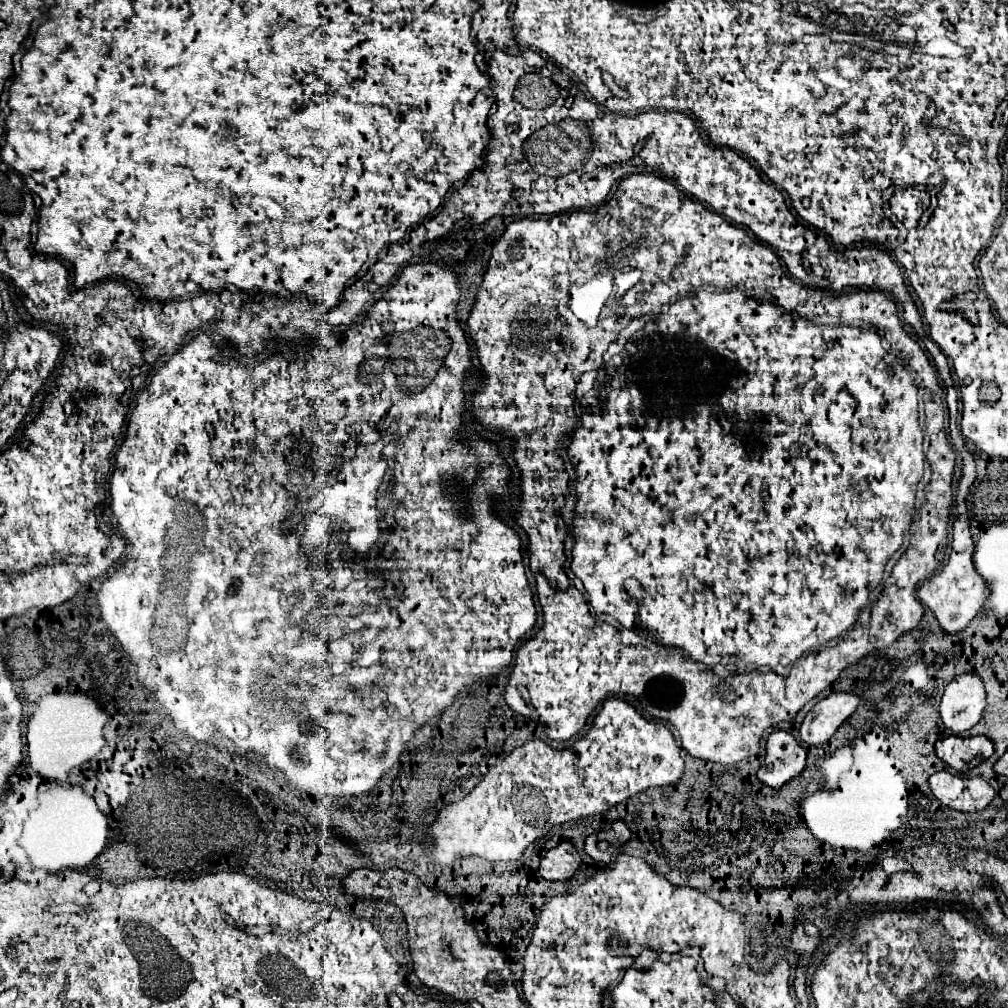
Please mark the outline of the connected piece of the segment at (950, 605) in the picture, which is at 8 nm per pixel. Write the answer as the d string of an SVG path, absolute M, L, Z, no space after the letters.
M963 456L963 476L958 482L957 494L955 494L955 518L953 518L953 552L949 556L949 562L943 566L941 572L937 572L935 576L931 576L929 580L925 580L919 590L917 590L917 598L921 600L921 604L925 608L929 608L933 612L933 616L939 620L941 628L945 632L959 632L961 628L965 628L975 614L979 612L979 608L983 606L985 598L987 598L987 586L985 580L977 574L971 554L973 554L973 540L971 540L971 532L969 532L969 520L965 518L965 486L975 482L975 466L973 466L973 458L971 456Z

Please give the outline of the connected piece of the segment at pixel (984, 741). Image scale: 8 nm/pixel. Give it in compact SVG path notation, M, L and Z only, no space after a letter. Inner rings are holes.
M947 736L935 742L935 752L957 772L967 772L993 754L993 744L985 736Z

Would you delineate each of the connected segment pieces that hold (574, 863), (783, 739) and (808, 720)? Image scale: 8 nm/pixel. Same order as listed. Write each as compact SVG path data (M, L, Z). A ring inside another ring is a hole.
M561 842L559 846L551 848L545 858L541 860L539 874L545 880L567 880L575 874L581 864L581 856L571 842Z
M773 730L767 738L765 762L757 770L757 778L771 788L779 788L803 772L805 760L807 752L791 732Z
M833 692L819 700L811 712L805 716L799 736L805 744L819 746L827 742L835 730L855 712L859 704L859 696L847 692Z

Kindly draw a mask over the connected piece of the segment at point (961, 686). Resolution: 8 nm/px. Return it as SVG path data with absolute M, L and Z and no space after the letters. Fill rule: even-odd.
M961 674L947 684L939 712L943 724L955 734L961 734L981 720L983 708L985 708L983 680L975 674Z

